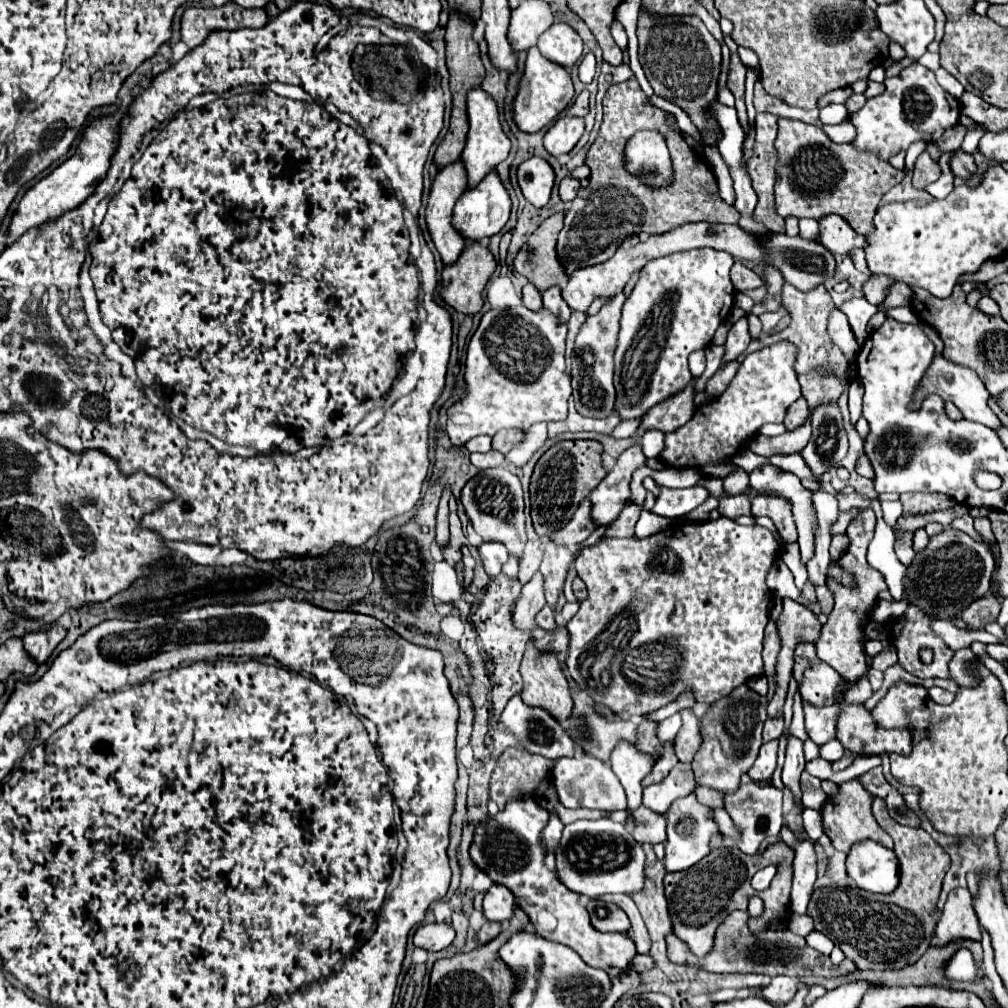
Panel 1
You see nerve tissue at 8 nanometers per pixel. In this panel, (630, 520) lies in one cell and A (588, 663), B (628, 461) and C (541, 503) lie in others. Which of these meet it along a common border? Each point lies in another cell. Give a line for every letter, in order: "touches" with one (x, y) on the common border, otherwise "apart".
A: touches (619, 537)
B: touches (617, 516)
C: apart

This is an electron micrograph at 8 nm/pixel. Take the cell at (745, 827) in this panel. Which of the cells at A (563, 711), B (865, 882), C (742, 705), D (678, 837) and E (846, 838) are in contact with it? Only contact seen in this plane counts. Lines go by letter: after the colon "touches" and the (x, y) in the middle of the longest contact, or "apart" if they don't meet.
A: apart
B: apart
C: touches (735, 789)
D: touches (711, 839)
E: apart

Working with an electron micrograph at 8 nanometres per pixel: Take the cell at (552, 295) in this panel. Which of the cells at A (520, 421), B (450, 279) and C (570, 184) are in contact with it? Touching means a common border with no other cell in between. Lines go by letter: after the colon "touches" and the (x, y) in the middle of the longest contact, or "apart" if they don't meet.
A: touches (554, 315)
B: apart
C: apart

